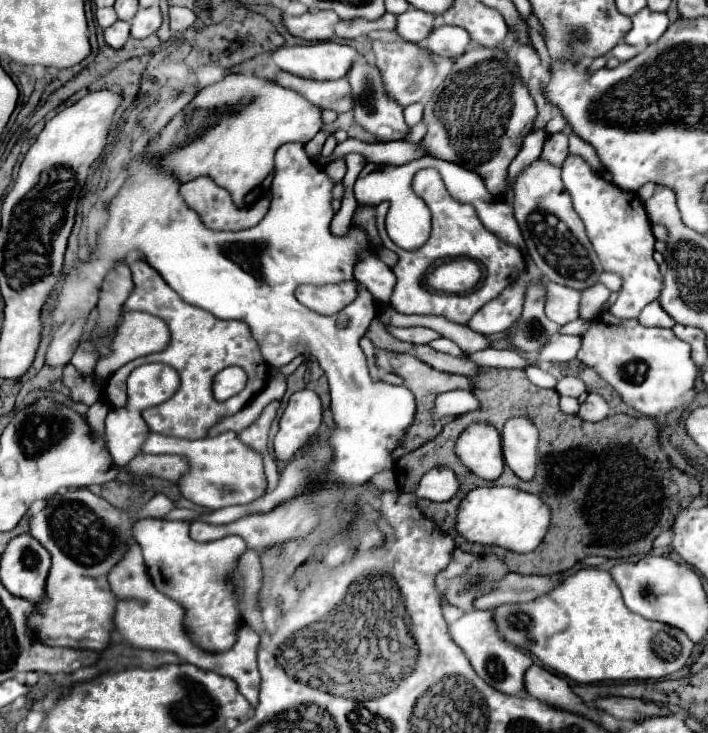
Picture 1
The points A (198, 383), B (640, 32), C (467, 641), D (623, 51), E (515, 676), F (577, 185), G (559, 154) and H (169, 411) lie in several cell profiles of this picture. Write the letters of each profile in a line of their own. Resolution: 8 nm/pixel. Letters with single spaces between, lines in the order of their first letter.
A H
B
C E
D
F
G

